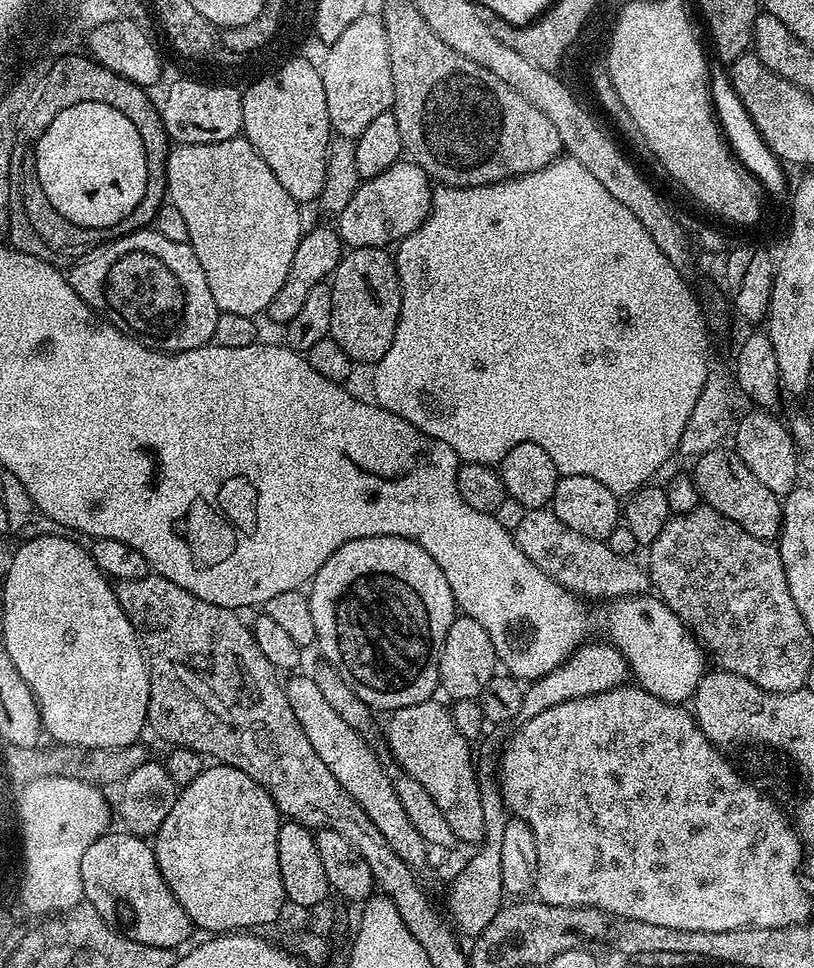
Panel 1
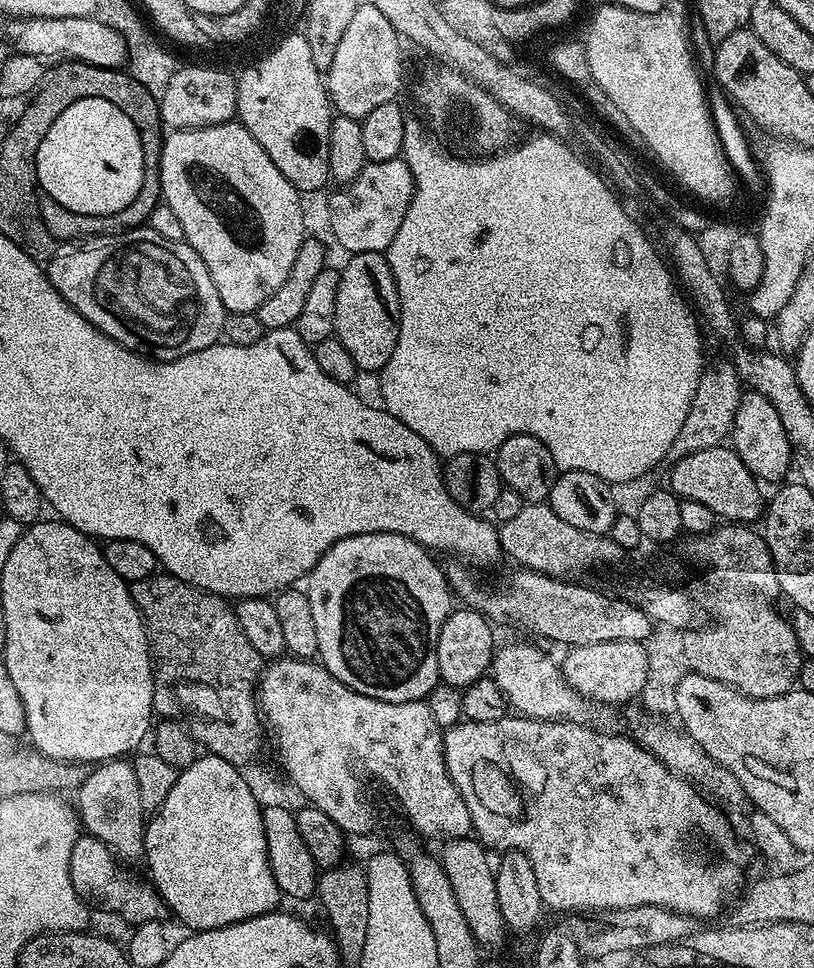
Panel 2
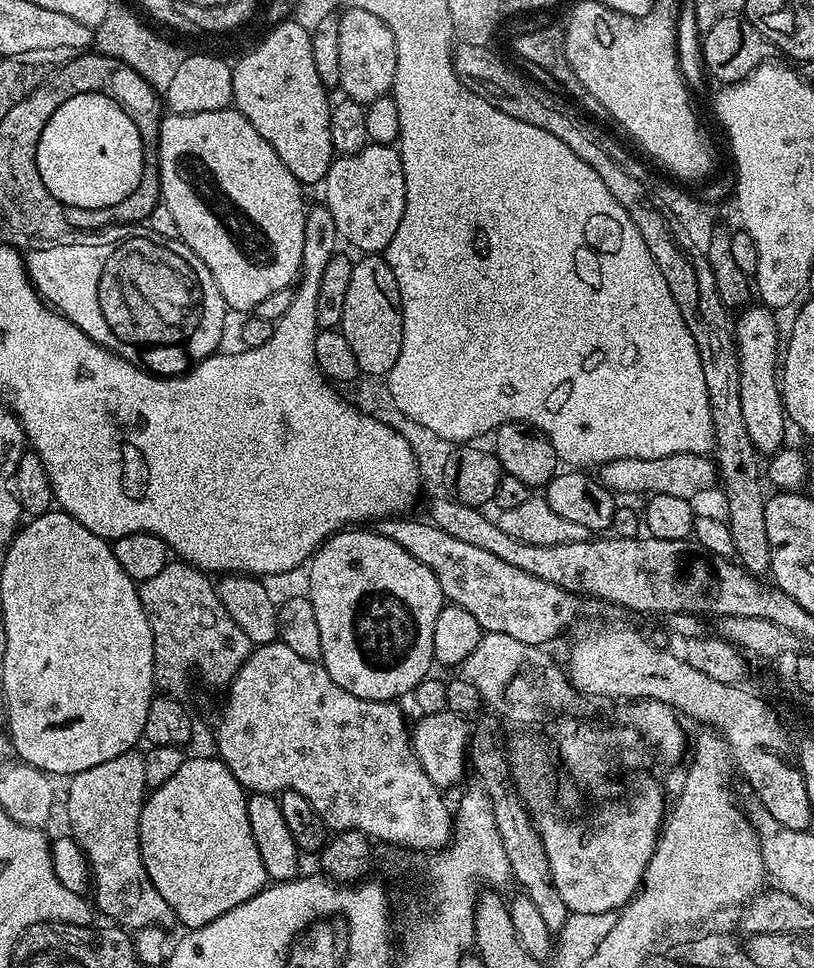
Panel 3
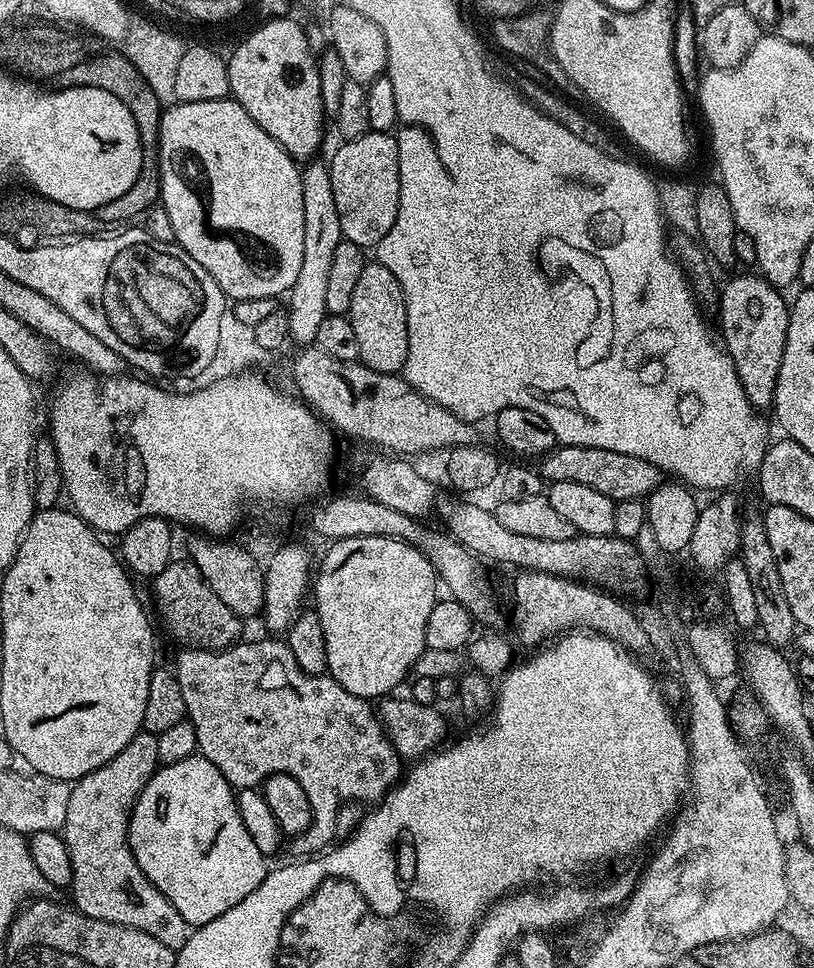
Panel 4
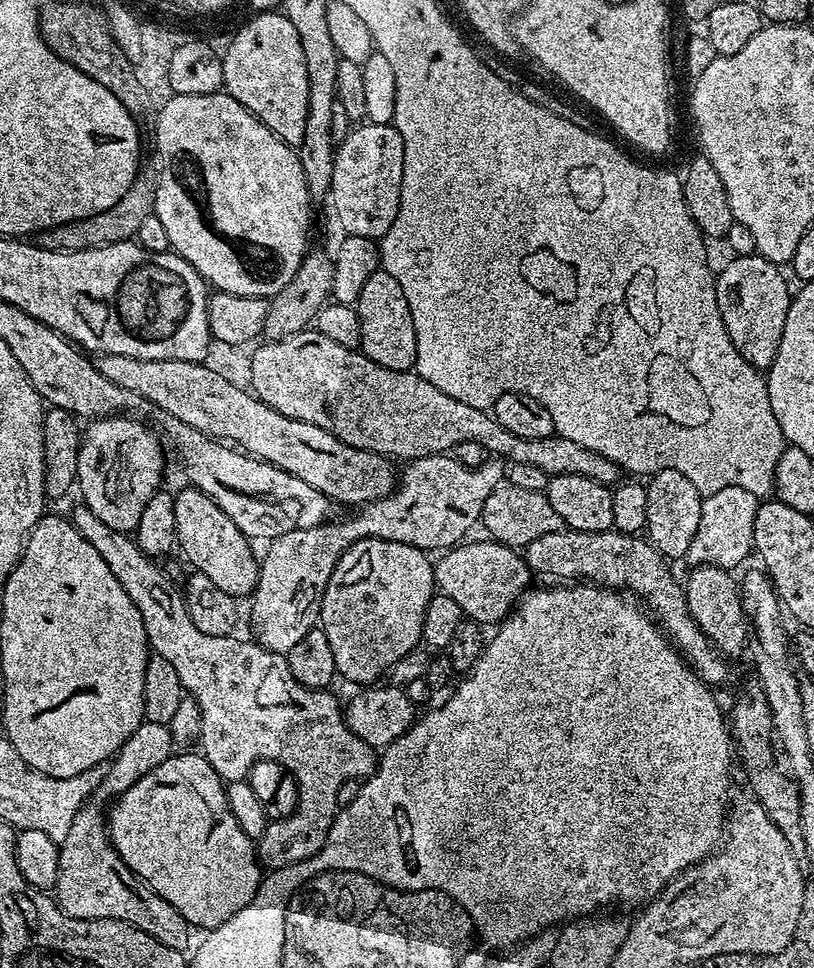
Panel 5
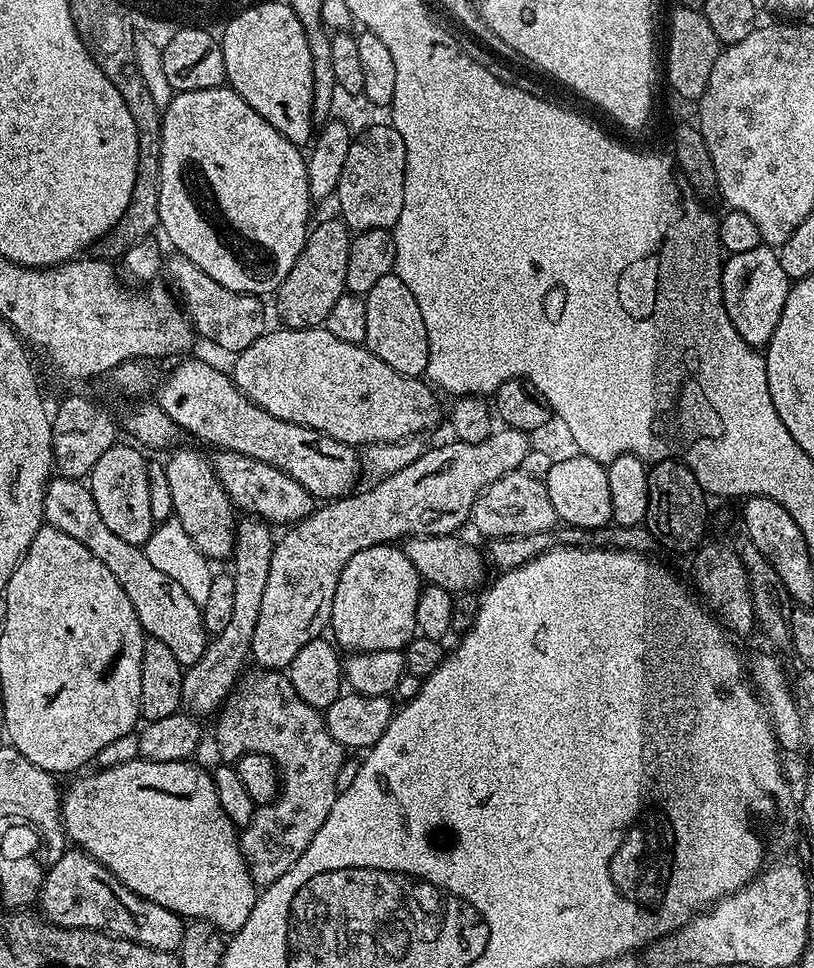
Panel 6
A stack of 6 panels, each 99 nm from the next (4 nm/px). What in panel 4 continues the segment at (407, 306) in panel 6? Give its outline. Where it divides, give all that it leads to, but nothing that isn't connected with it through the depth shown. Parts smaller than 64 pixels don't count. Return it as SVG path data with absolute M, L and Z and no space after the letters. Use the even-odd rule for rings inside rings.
M378 262L365 263L362 275L354 286L354 298L350 301L347 318L350 326L354 326L359 363L382 374L394 376L403 373L408 349L406 298L398 278L394 278L386 266Z

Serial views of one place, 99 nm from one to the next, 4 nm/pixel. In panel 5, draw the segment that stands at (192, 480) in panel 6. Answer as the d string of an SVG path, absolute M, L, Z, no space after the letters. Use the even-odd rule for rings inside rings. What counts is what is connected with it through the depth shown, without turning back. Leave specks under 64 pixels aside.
M185 486L181 492L175 493L174 522L176 523L176 543L181 552L193 565L195 571L206 574L222 594L230 594L237 598L251 597L258 586L260 577L260 560L249 540L234 522L222 511L222 506L214 502L202 490Z

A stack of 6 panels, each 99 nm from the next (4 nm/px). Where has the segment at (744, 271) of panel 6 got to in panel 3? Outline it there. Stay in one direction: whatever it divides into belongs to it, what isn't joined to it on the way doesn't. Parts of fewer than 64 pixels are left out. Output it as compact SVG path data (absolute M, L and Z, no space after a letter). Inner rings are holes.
M763 306L752 307L745 307L734 320L736 347L740 350L742 419L746 421L750 442L754 442L757 450L762 454L773 454L779 452L786 444L784 441L786 413L782 384L778 379L778 349L782 344L782 336L776 333L777 313L773 309Z

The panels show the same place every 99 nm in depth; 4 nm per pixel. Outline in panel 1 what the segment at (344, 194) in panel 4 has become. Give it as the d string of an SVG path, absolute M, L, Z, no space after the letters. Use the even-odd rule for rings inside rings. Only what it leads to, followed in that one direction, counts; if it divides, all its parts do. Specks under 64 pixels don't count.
M411 158L396 160L390 170L382 170L382 174L359 184L354 198L338 215L340 239L349 249L387 249L399 244L427 222L432 213L433 191L433 181L422 165L415 164Z

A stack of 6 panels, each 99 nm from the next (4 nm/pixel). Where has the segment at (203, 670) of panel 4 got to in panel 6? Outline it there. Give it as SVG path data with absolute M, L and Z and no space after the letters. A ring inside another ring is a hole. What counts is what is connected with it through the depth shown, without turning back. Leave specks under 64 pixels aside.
M61 475L49 479L44 489L44 524L62 530L62 534L70 534L74 542L82 542L82 546L118 578L118 586L126 590L126 598L130 598L130 606L134 606L134 614L138 614L140 627L151 639L161 640L180 664L187 666L202 658L206 633L201 605L196 604L173 578L158 570L146 558L140 544L118 538L118 534L102 522L98 502L94 502L94 494L87 483ZM256 670L253 676L247 676L236 684L215 717L216 748L220 751L219 759L224 762L235 762L246 752L257 752L269 756L280 769L282 779L276 799L267 806L257 807L254 818L250 818L238 836L240 852L244 856L250 878L258 886L267 886L278 882L278 878L282 878L282 874L286 874L286 870L298 862L306 846L310 846L314 834L318 834L322 822L326 822L338 795L336 779L338 770L344 765L346 750L334 742L334 738L330 738L330 730L326 730L321 709L302 702L283 671Z

